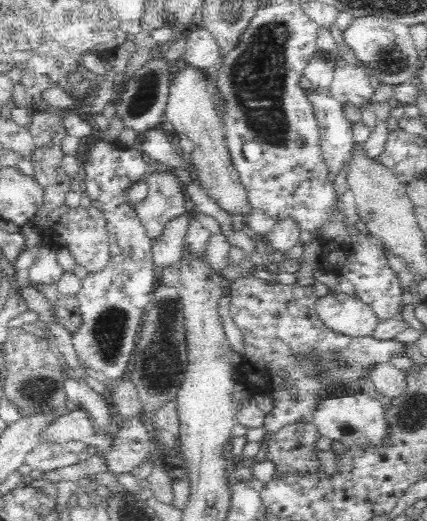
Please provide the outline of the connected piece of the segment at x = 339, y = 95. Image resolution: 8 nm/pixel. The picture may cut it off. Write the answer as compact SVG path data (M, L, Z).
M336 54L333 65L333 82L329 89L329 95L344 106L350 104L356 107L370 102L374 95L374 88L370 84L370 73L366 68L342 60Z

